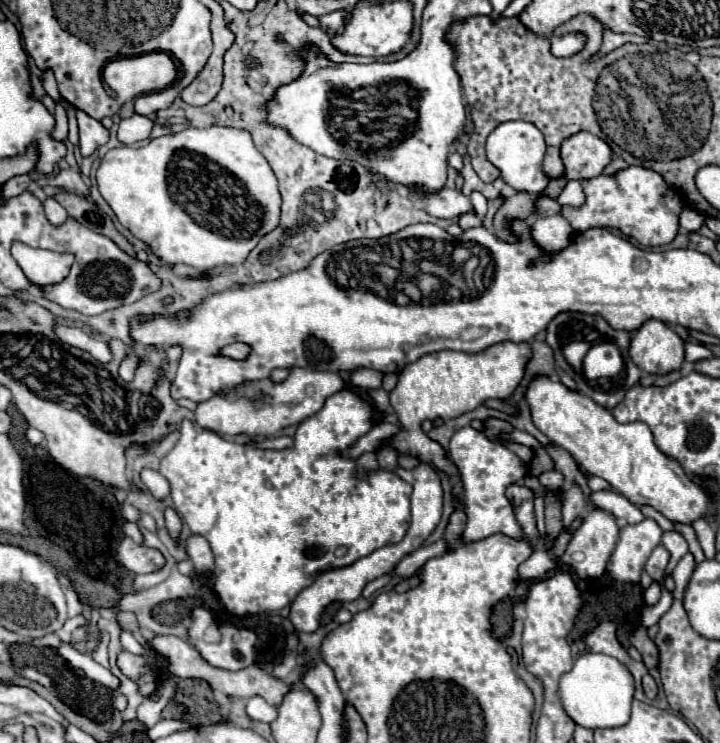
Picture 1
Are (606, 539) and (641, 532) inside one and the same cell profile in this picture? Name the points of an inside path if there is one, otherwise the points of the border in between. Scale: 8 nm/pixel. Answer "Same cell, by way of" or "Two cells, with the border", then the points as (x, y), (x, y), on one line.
Two cells, with the border (606, 573), (610, 555), (612, 554), (613, 548), (616, 546), (617, 540), (619, 539), (620, 525)

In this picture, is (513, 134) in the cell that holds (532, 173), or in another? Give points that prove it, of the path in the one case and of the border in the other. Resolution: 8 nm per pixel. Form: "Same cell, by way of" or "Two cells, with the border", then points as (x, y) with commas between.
Same cell, by way of (523, 178)

